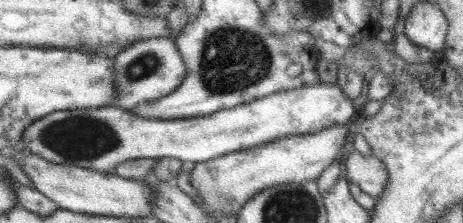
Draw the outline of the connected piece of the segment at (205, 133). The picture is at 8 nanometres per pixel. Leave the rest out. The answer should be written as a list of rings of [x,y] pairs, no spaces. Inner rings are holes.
[[[322,83],[309,85],[274,93],[263,99],[252,101],[251,104],[239,105],[234,109],[225,109],[207,117],[193,117],[186,120],[163,121],[147,119],[128,110],[109,106],[103,108],[75,109],[61,111],[51,116],[43,117],[33,125],[29,125],[23,135],[24,147],[39,154],[41,157],[55,161],[61,165],[78,165],[84,169],[93,169],[105,174],[116,174],[116,168],[132,159],[175,158],[183,161],[193,161],[200,164],[220,158],[229,153],[242,152],[246,149],[269,144],[283,137],[295,134],[310,134],[321,132],[333,125],[349,122],[355,111],[356,101],[351,100],[338,83]]]

